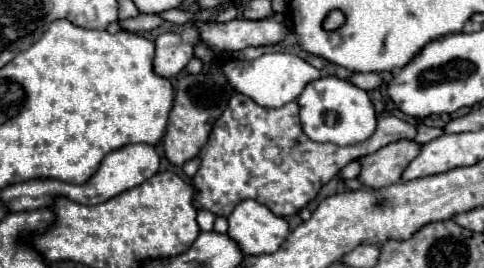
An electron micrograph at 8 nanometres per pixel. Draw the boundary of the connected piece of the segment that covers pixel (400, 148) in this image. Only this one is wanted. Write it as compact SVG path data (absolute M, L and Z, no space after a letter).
M397 141L379 149L373 155L361 157L361 173L357 179L371 189L381 189L399 183L401 173L419 155L419 149L421 145L415 141Z

